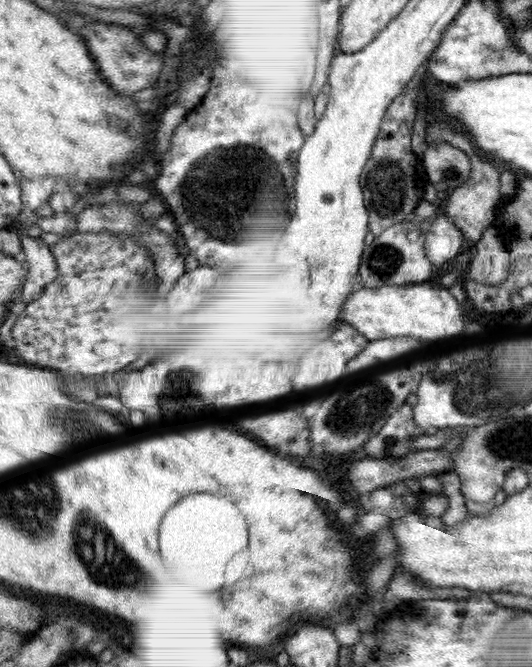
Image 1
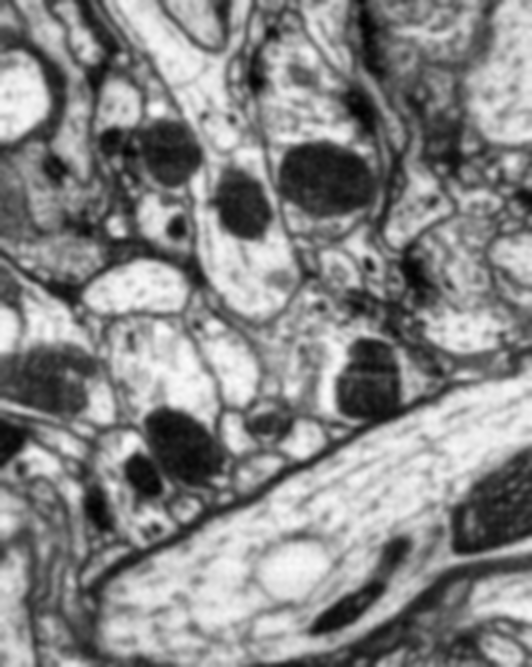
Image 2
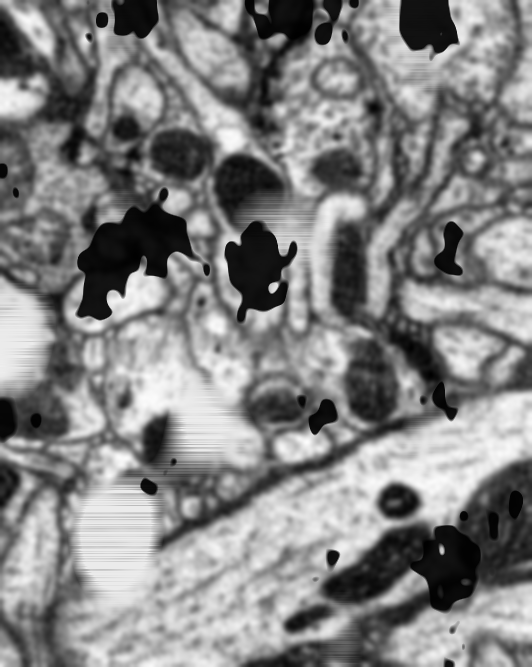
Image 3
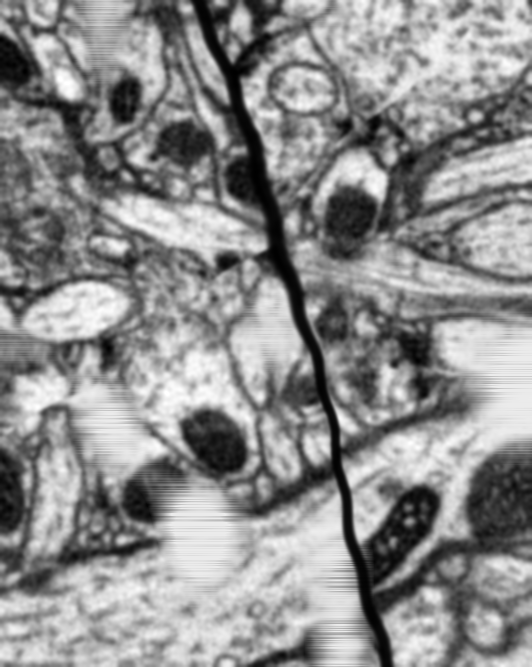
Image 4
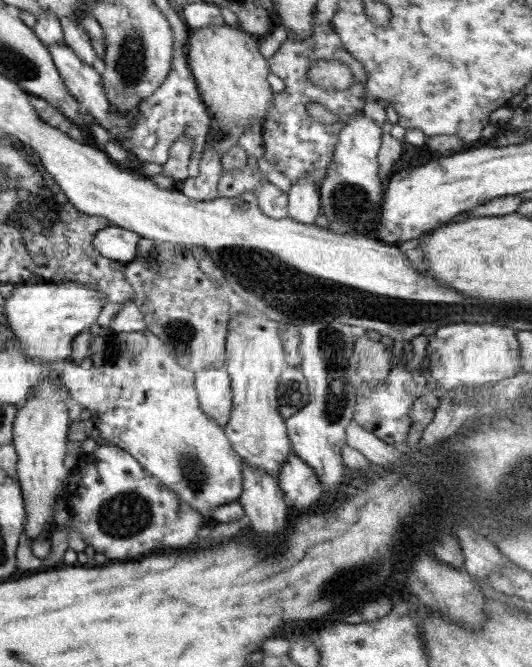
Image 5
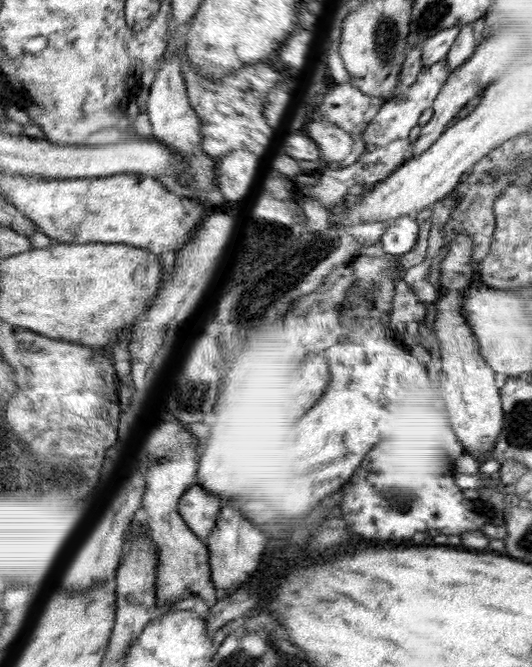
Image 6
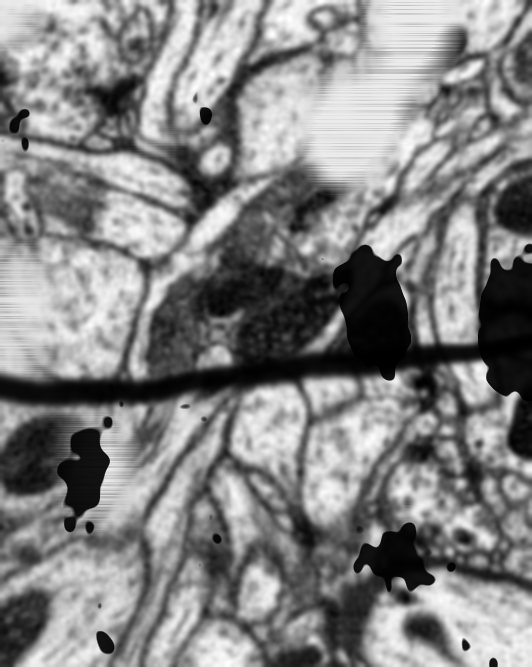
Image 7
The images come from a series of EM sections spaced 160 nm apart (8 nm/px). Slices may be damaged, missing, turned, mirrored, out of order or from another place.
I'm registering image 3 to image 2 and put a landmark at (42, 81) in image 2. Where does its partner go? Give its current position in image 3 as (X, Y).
(55, 82)

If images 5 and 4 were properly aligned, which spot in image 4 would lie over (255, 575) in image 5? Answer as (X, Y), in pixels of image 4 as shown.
(283, 560)

